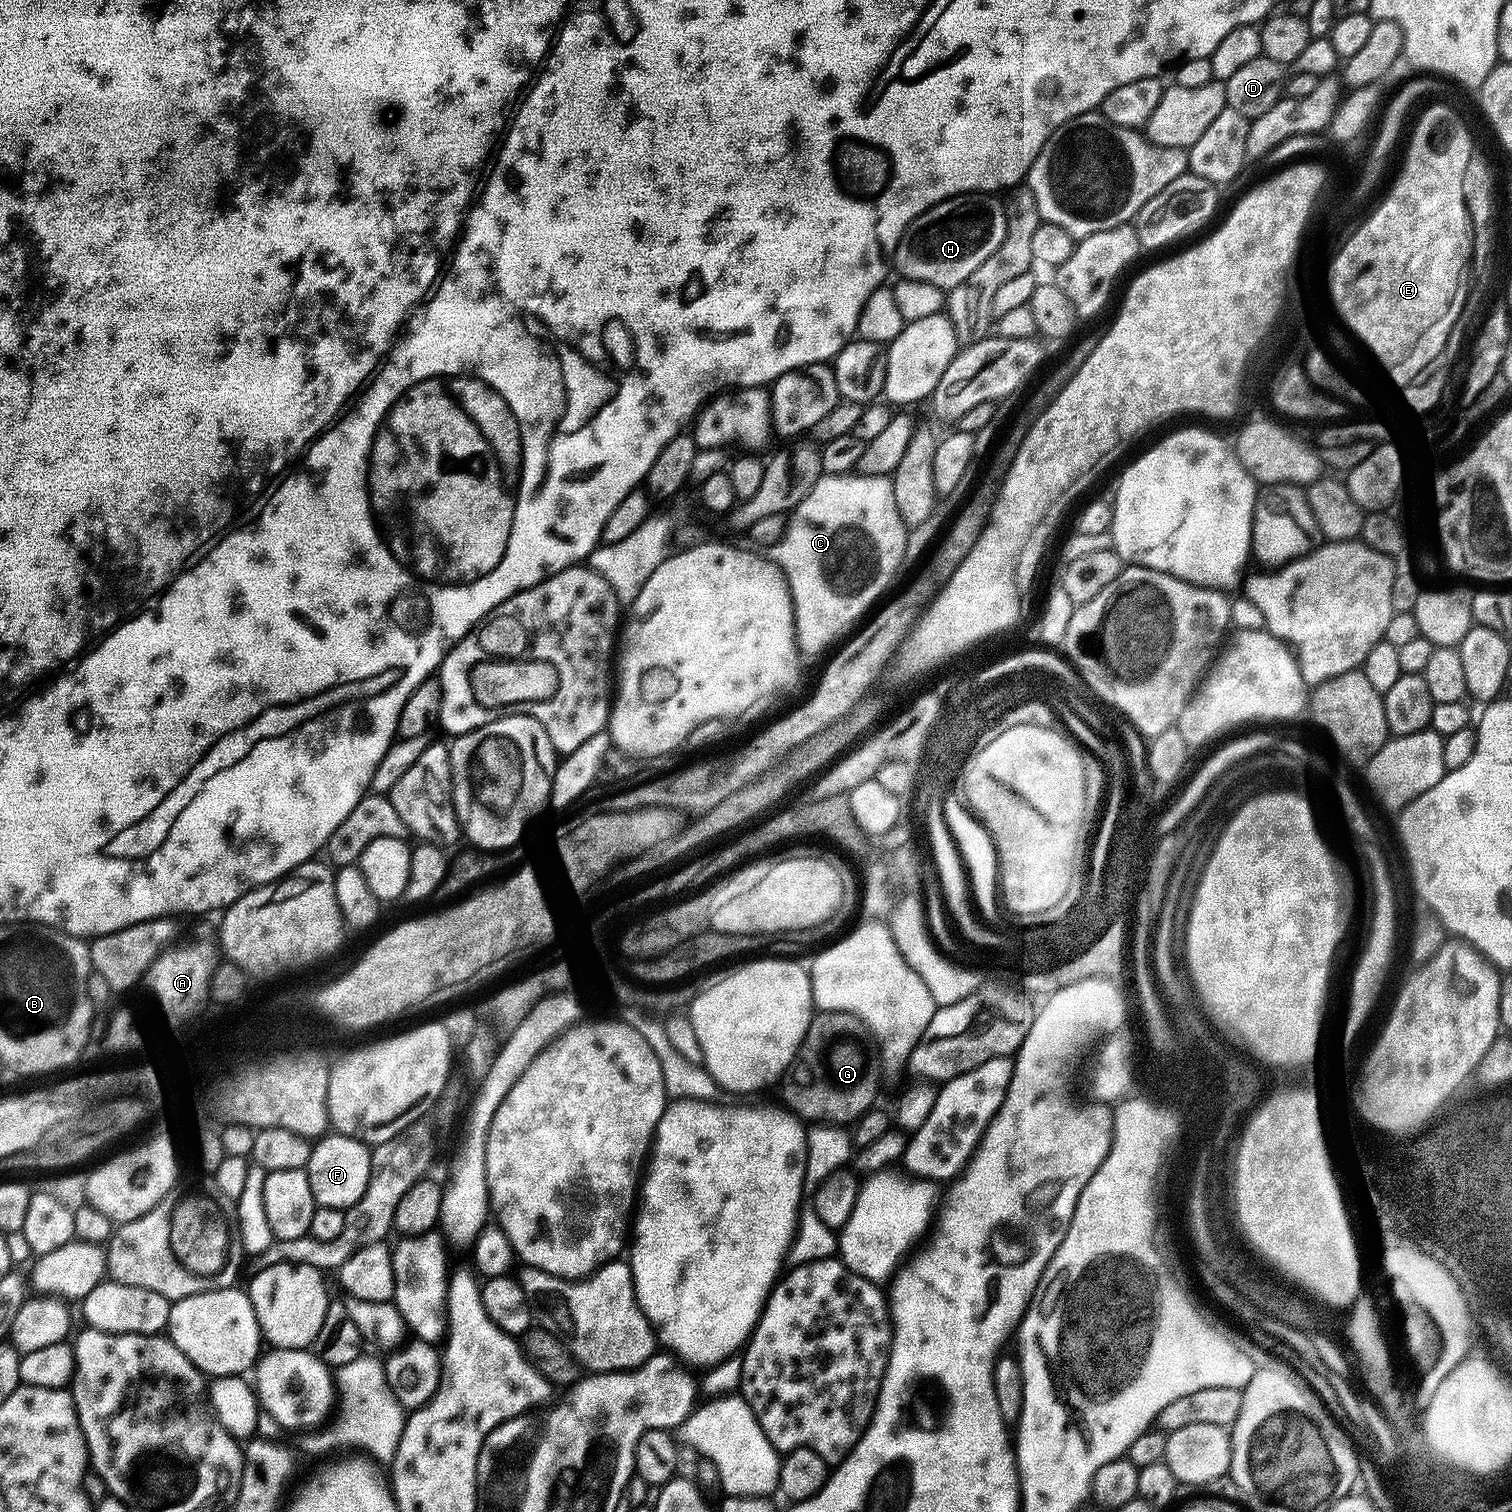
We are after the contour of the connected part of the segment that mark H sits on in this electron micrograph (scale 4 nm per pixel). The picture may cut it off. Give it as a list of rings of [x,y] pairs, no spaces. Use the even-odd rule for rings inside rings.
[[[961,194],[933,204],[930,210],[914,218],[904,231],[894,253],[895,271],[897,268],[903,279],[930,282],[945,290],[959,286],[986,262],[986,258],[990,258],[990,254],[994,254],[994,250],[998,250],[998,246],[1002,246],[1002,238],[1006,238],[1006,204],[1003,199],[996,199],[1000,198],[992,194]]]

